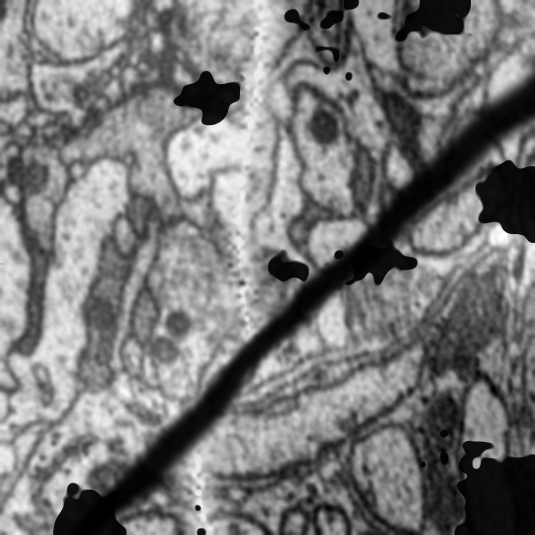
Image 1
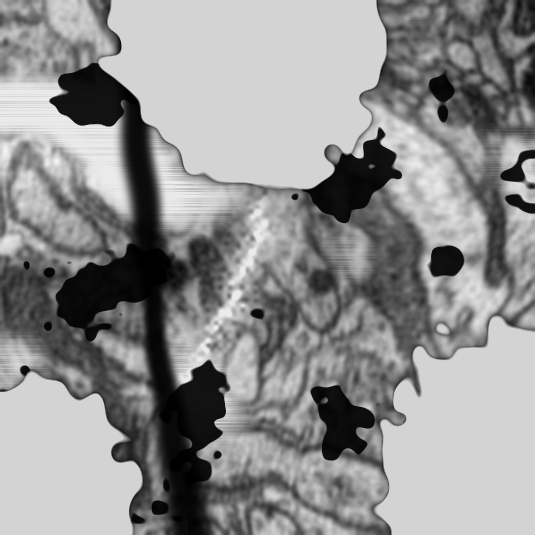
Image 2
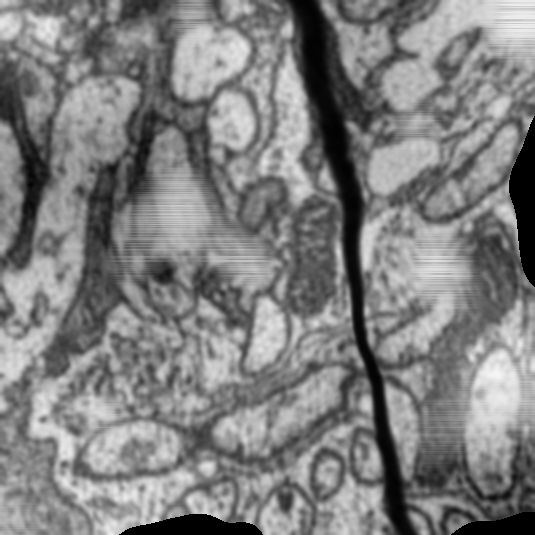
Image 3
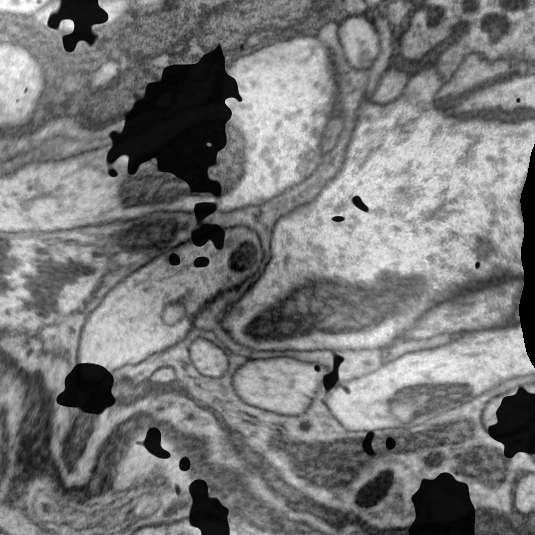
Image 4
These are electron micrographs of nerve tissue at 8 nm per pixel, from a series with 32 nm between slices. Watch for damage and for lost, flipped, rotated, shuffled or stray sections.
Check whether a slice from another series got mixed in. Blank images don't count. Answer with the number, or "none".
4

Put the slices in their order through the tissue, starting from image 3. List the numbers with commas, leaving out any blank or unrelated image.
3, 2, 1

